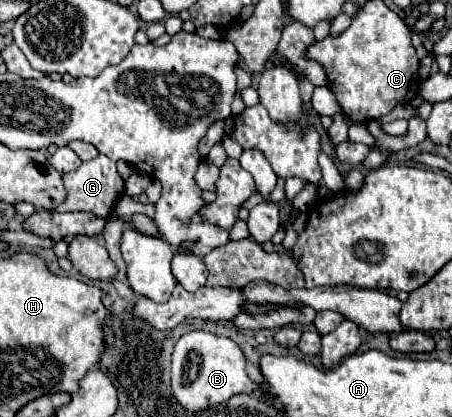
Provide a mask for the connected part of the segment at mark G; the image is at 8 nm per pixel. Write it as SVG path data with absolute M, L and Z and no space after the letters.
M99 155L91 161L81 163L79 169L63 175L63 183L67 189L67 199L55 209L55 211L91 211L95 215L109 215L115 207L115 203L123 197L125 187L123 179L117 173L117 167L107 155Z

